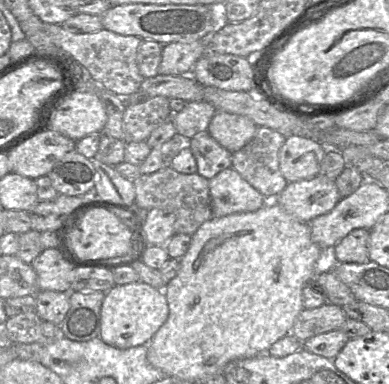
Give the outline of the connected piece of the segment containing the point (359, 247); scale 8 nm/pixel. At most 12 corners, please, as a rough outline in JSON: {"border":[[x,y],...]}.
{"border":[[368,229],[351,231],[334,246],[337,261],[370,262]]}

